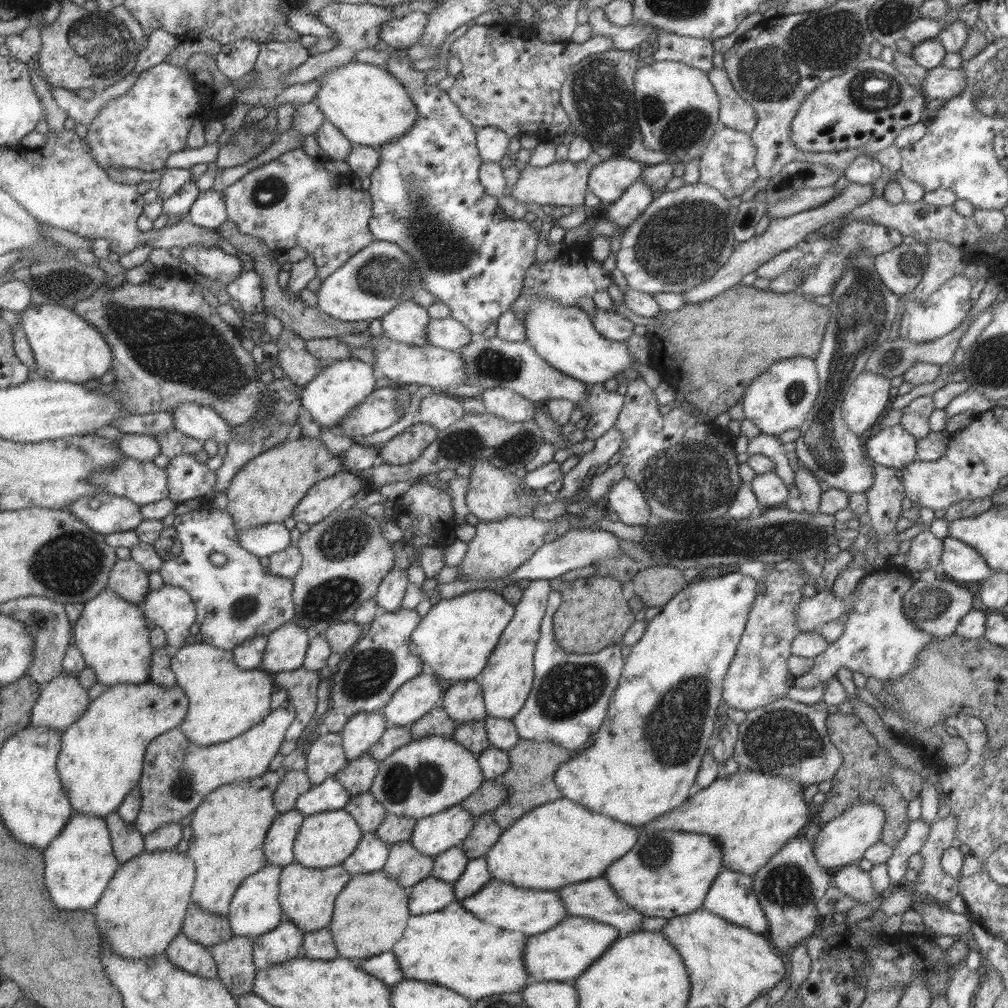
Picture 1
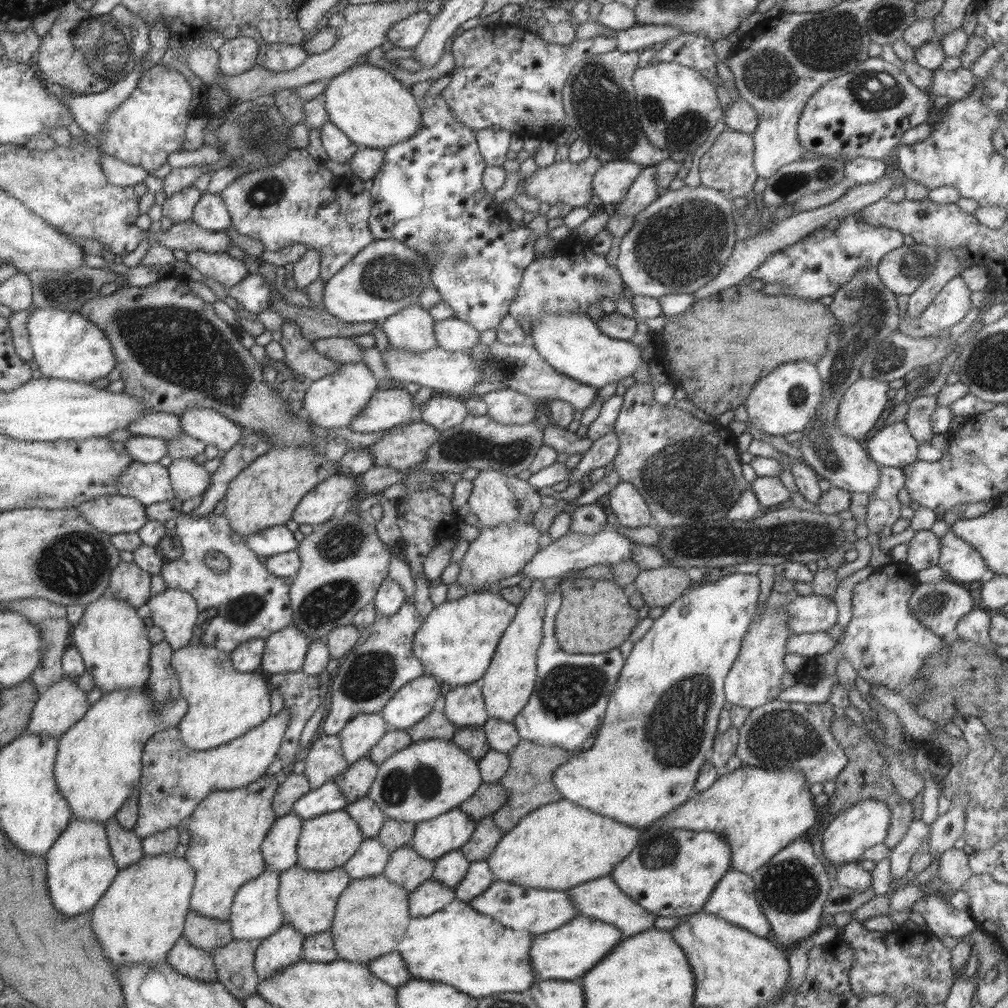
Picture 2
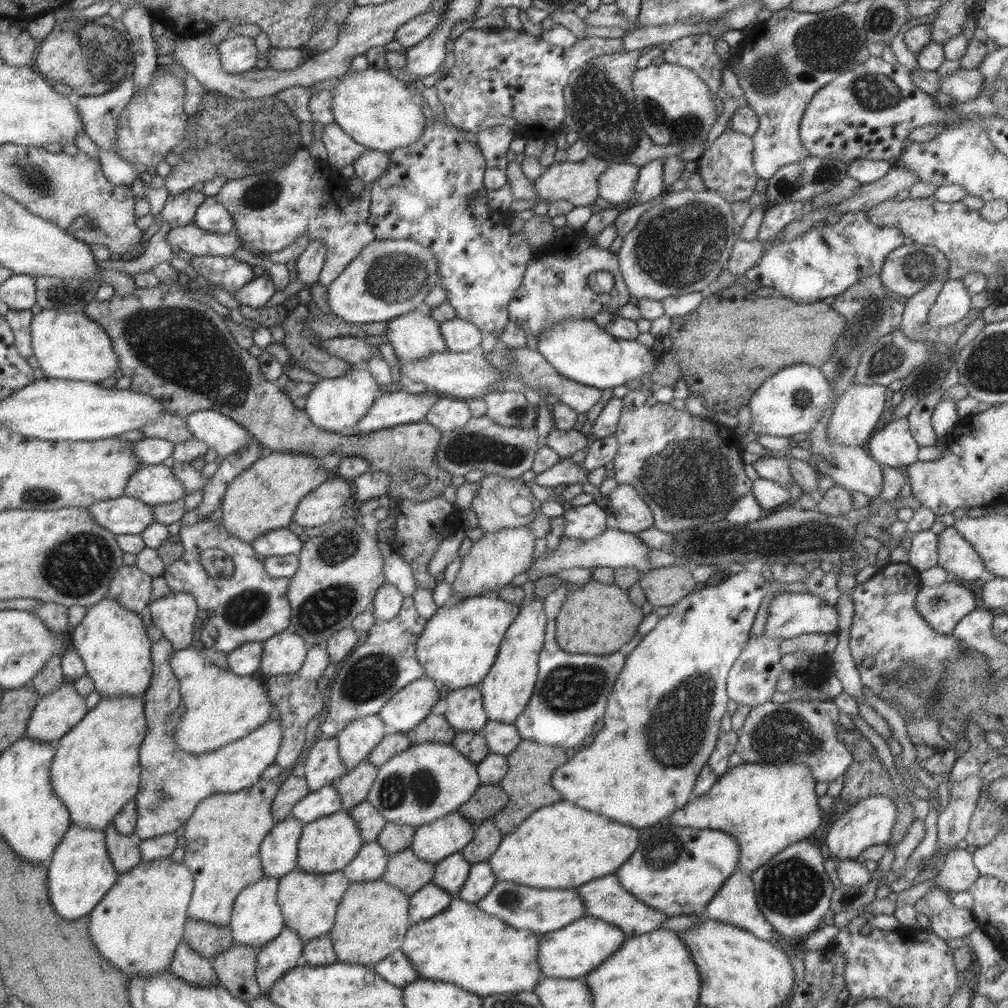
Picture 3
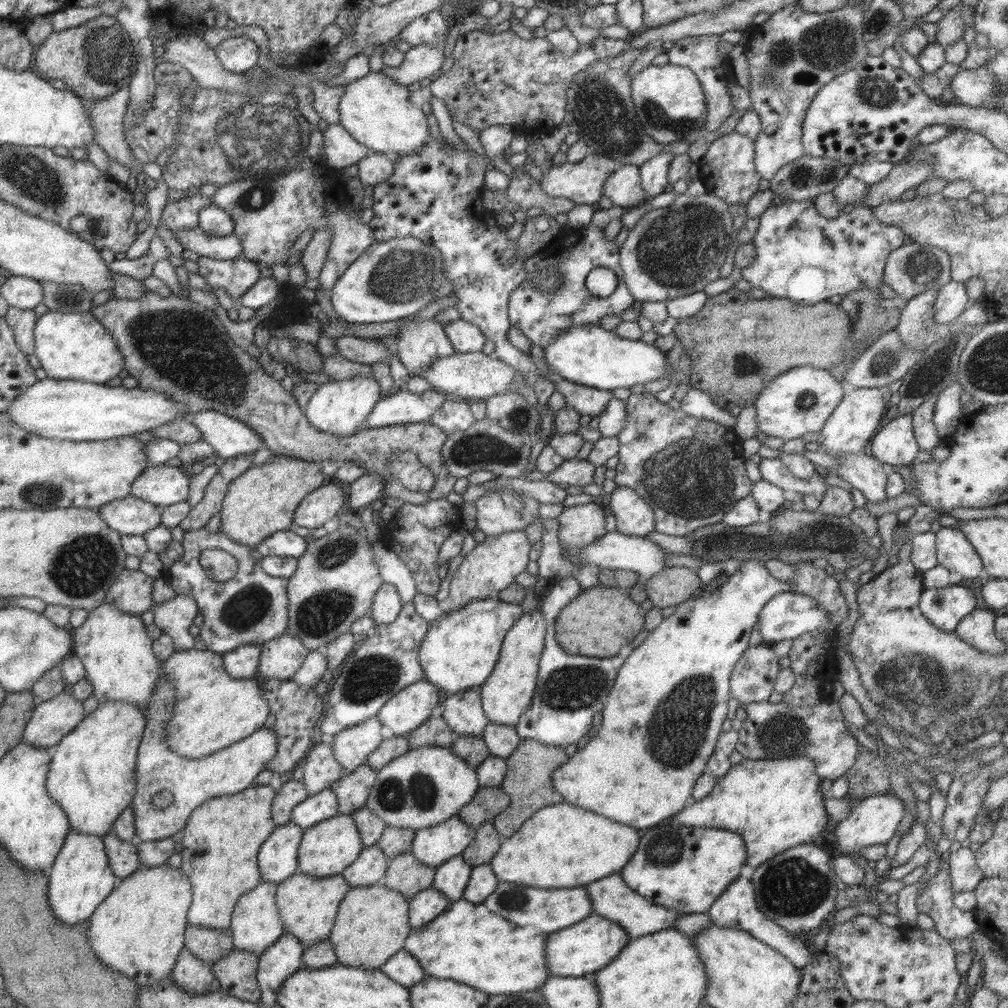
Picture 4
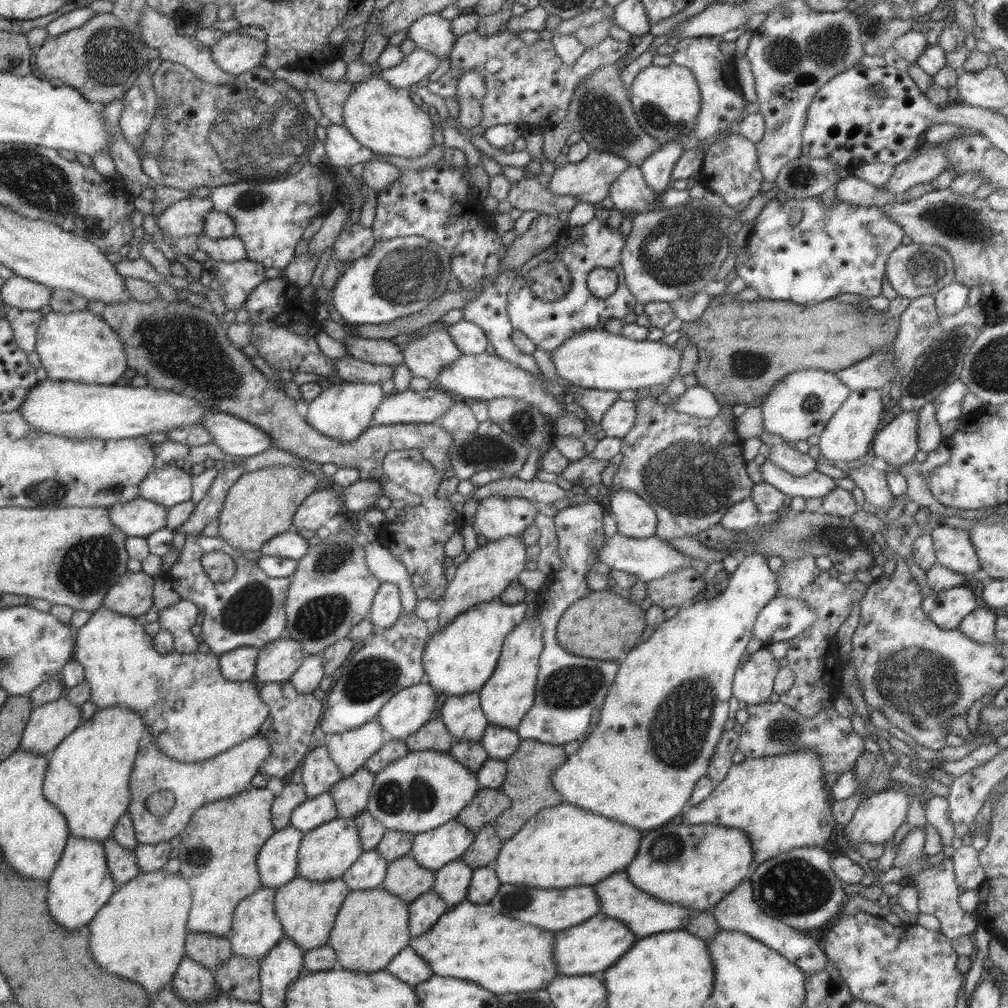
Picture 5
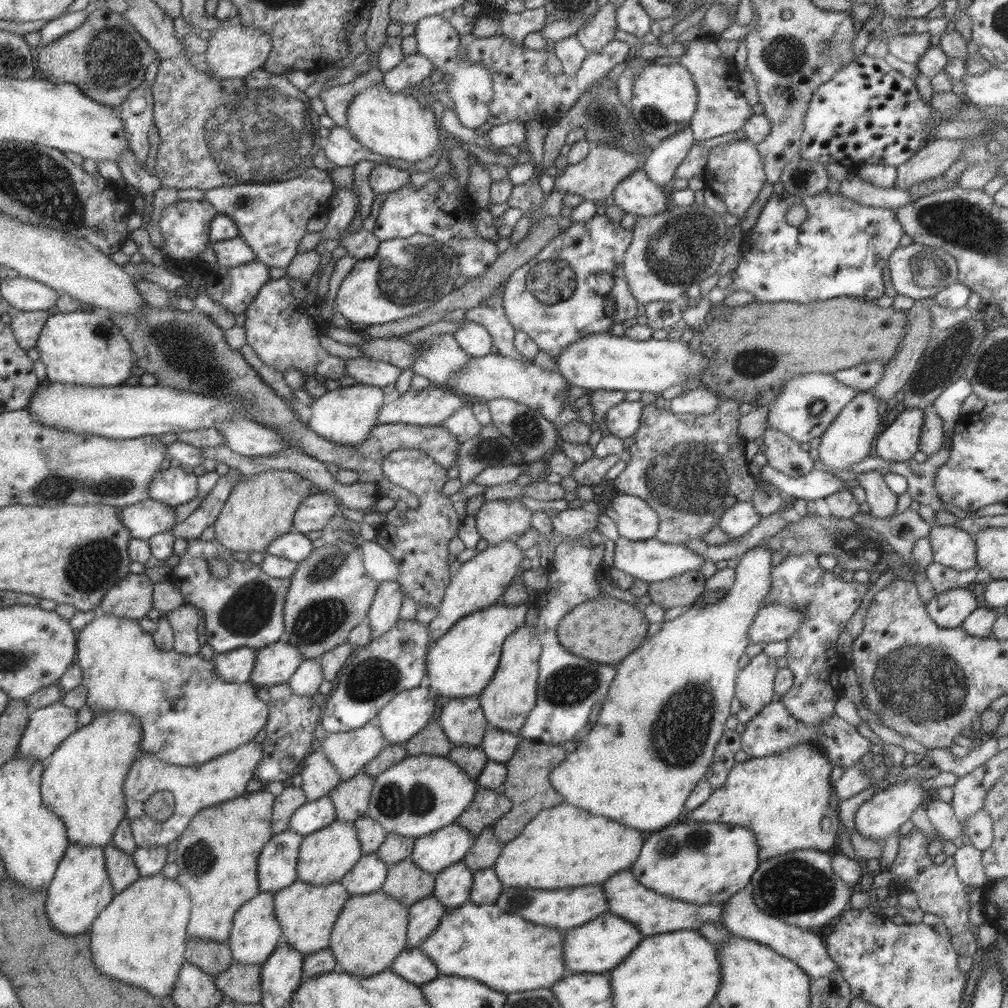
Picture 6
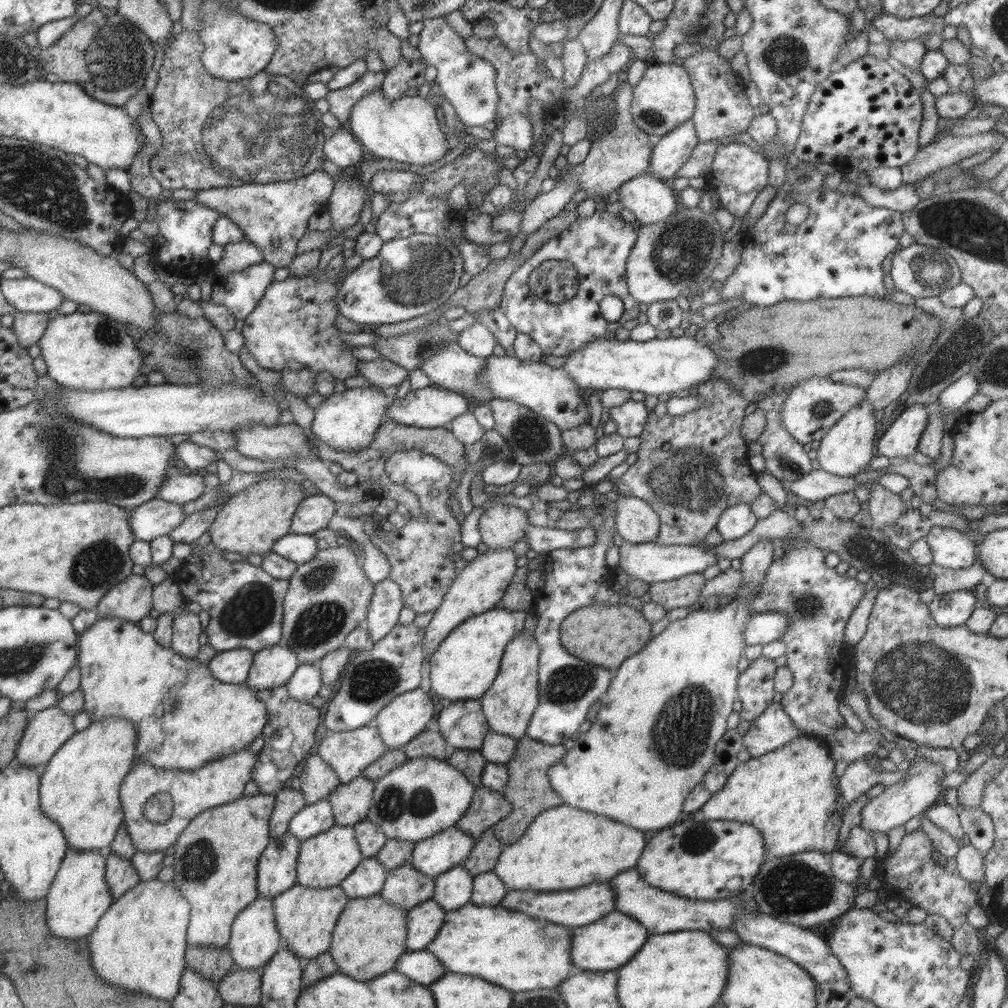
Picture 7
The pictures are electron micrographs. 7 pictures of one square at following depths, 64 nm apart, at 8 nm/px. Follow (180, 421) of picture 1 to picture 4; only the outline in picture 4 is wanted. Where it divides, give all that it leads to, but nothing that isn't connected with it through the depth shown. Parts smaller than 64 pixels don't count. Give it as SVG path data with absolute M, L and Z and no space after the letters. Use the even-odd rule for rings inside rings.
M201 410L192 414L190 420L201 431L201 440L211 445L221 458L251 454L263 447L263 441L255 431L229 415Z

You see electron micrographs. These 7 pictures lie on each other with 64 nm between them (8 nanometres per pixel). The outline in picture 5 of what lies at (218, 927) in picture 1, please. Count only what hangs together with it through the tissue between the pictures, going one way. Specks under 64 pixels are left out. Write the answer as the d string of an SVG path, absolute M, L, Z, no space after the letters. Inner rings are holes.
M188 931L184 938L184 956L191 958L193 962L205 966L212 973L215 967L221 966L223 962L227 962L231 958L232 950L229 942L229 937L213 936L213 934L205 934L205 932Z

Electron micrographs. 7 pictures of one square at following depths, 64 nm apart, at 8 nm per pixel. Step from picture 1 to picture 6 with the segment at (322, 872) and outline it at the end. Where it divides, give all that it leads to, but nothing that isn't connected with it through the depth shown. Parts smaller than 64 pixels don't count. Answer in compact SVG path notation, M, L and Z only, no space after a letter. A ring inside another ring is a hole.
M295 880L293 884L277 890L273 895L274 915L281 927L282 940L289 942L304 956L328 948L332 926L349 894L341 882L306 884Z

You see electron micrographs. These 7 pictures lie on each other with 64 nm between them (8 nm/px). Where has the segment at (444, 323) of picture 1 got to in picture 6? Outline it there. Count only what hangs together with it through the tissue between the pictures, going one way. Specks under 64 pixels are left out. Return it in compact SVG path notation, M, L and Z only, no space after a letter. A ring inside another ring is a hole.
M473 321L459 324L458 329L452 335L459 348L472 358L483 357L491 350L491 335L487 333L483 325Z

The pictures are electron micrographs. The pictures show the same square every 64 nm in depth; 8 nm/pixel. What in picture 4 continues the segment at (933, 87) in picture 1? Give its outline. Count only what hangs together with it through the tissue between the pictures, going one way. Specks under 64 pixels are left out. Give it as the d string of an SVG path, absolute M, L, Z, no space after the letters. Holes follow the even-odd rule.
M985 65L976 69L959 68L952 82L945 88L949 88L955 95L955 105L988 107L990 101L991 108L998 109L996 95L999 89L996 88L996 79Z

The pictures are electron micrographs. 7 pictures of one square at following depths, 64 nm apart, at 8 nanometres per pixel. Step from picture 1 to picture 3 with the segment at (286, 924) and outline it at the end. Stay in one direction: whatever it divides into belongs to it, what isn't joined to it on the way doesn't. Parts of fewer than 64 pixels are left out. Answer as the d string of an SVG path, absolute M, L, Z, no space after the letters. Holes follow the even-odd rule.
M284 926L275 938L257 948L255 974L263 997L277 978L302 962L303 945L297 933Z

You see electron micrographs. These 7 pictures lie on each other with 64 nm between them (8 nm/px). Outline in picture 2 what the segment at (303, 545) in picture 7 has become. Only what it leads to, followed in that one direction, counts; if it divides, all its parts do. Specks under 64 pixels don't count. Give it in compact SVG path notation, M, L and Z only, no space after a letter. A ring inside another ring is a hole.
M285 525L269 526L265 530L253 532L244 537L247 547L253 551L256 556L271 557L284 554L289 550L296 550L297 541L293 533Z

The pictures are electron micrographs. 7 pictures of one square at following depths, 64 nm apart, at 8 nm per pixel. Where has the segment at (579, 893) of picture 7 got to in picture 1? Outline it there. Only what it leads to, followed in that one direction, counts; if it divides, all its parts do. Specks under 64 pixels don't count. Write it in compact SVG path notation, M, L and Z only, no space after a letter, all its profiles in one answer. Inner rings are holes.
M489 878L489 882L479 892L467 898L461 898L459 903L477 919L491 922L493 926L503 928L503 930L507 928L507 930L521 931L526 936L527 934L544 933L545 930L553 928L565 916L568 916L557 891L521 888L493 878Z

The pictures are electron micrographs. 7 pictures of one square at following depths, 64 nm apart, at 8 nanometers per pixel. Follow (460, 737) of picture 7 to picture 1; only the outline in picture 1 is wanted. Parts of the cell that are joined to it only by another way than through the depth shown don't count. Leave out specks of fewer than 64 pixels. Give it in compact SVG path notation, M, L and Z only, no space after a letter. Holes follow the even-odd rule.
M474 680L455 682L443 694L442 708L456 723L484 720L486 717L481 688Z

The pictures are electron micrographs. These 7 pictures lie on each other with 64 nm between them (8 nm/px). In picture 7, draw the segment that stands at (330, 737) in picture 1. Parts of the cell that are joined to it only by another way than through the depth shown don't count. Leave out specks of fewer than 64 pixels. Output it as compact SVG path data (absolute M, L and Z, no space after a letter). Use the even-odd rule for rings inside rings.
M319 754L309 755L304 760L304 767L300 779L300 792L304 796L305 804L315 804L315 802L327 798L329 792L333 792L340 782L333 768L321 760Z

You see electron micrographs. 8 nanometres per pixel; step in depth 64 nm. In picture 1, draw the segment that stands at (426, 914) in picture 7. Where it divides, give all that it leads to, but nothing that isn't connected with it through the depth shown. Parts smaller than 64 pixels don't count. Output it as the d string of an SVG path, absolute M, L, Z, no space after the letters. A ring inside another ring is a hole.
M429 875L409 888L408 911L413 916L429 914L455 900L452 883Z

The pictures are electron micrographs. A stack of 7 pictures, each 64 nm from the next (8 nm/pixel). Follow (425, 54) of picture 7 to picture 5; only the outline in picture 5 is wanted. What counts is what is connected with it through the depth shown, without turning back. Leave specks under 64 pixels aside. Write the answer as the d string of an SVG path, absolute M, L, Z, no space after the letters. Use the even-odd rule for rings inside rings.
M439 13L417 18L408 26L405 38L411 39L421 50L435 54L439 61L449 55L456 41L455 35L451 33L450 20L441 17ZM465 70L458 76L455 93L459 123L465 129L477 127L482 118L480 101L486 94L484 79L477 71Z

